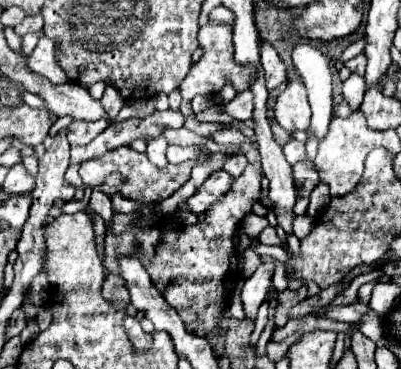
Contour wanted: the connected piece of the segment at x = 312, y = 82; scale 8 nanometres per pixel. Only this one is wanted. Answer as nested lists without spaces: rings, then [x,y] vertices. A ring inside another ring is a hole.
[[[294,44],[292,60],[308,90],[308,102],[312,106],[310,134],[322,140],[332,120],[332,74],[326,56],[312,44]]]

